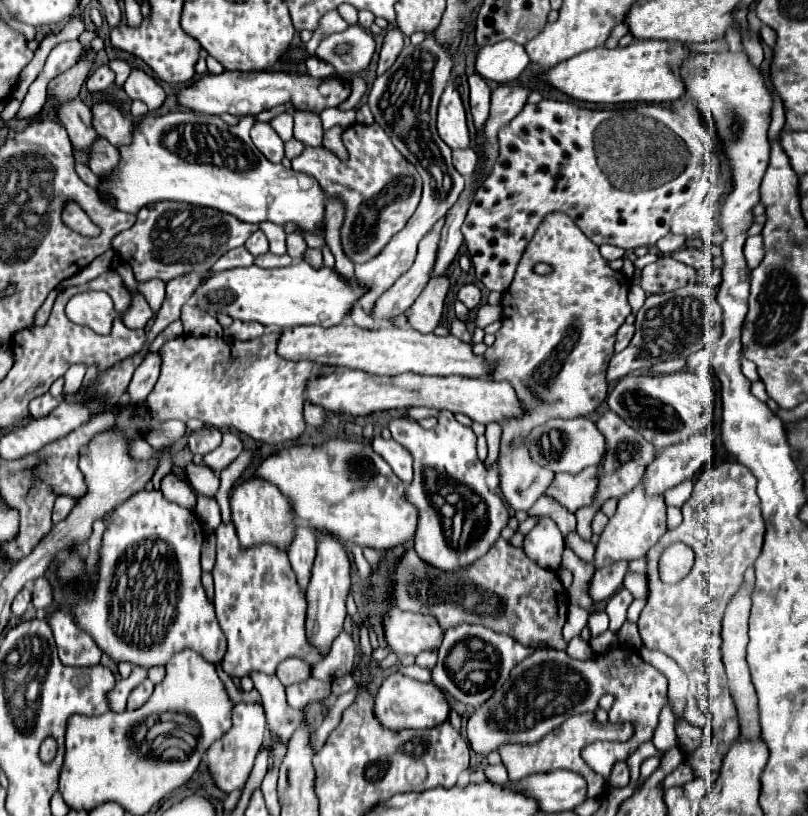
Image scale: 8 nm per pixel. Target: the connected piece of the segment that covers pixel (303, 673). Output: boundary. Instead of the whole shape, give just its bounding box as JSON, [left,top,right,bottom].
[276,660,310,686]

